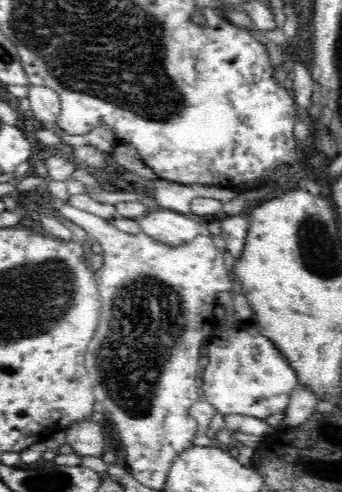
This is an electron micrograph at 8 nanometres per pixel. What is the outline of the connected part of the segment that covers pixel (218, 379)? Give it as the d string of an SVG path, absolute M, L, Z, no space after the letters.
M247 320L246 330L235 329L219 334L218 337L212 338L208 347L209 352L202 365L201 392L206 401L223 416L239 414L265 420L269 415L286 409L291 392L299 382L297 372L287 362L287 358L283 357L283 353L274 346L271 339L261 334L257 329L255 320Z

